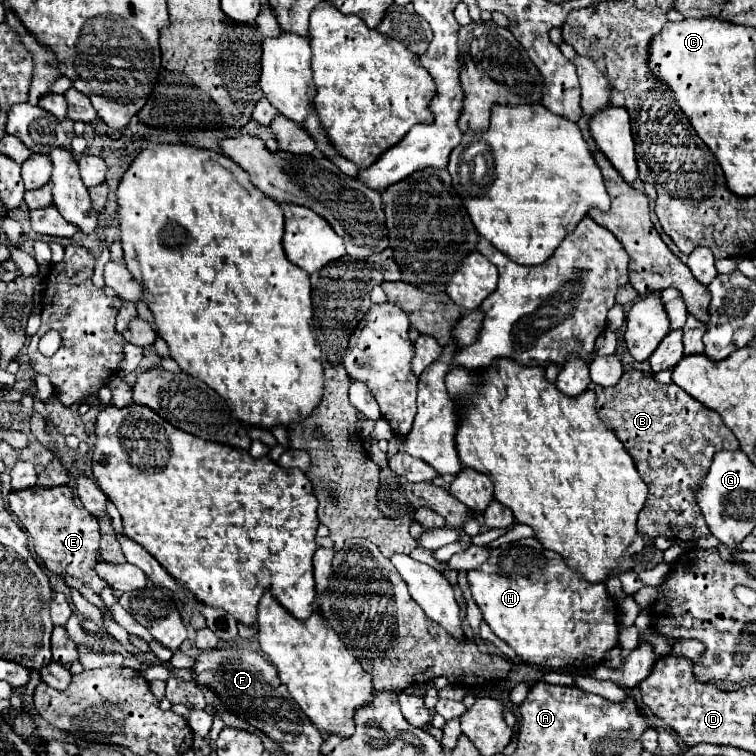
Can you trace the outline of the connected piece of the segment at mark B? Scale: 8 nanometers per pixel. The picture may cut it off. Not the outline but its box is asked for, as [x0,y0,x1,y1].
[595,371,739,541]

